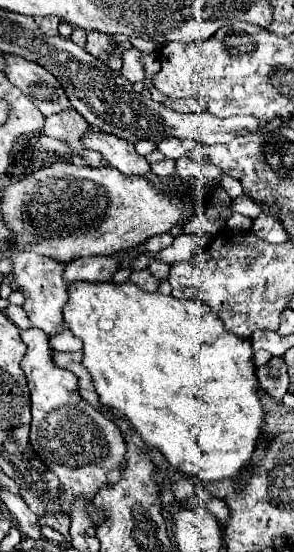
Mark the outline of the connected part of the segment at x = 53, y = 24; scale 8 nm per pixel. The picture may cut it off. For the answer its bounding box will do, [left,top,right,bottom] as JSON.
[37,17,59,35]

